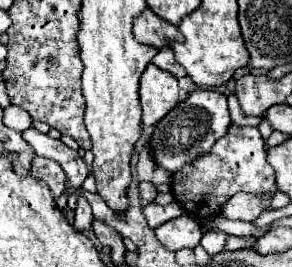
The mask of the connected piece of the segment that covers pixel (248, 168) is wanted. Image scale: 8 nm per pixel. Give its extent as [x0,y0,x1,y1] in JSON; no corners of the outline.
[172,125,276,219]

